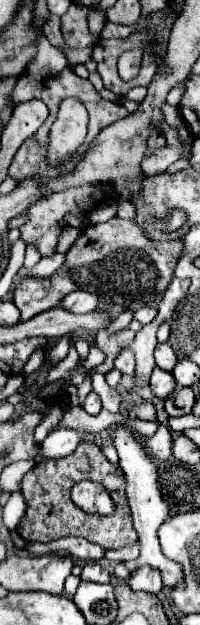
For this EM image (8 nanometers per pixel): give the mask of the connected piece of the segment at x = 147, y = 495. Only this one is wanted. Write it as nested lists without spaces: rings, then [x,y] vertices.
[[[118,428],[112,432],[112,442],[118,450],[118,456],[120,456],[120,468],[126,476],[126,496],[128,496],[128,504],[130,504],[130,512],[132,512],[132,520],[134,520],[134,528],[138,532],[138,538],[140,538],[140,544],[142,544],[142,550],[140,550],[140,556],[138,560],[134,562],[125,562],[126,568],[130,572],[135,572],[138,566],[152,566],[152,568],[158,568],[162,572],[162,582],[164,586],[172,588],[176,584],[182,582],[182,566],[170,558],[166,558],[160,550],[160,544],[158,544],[158,528],[160,524],[170,516],[168,514],[168,504],[162,500],[160,496],[160,490],[158,490],[158,472],[156,472],[156,466],[154,462],[150,460],[150,456],[144,452],[142,444],[134,438],[134,432],[130,428]]]

